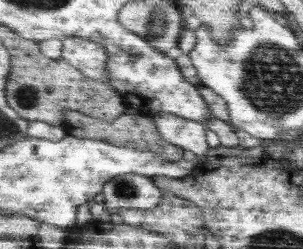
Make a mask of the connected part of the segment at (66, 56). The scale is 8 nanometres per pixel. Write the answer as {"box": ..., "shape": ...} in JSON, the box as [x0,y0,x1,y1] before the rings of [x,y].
{"box":[61,36,109,82],"shape":[[[68,36],[61,40],[63,43],[61,58],[69,62],[76,69],[81,70],[86,77],[95,80],[109,82],[106,68],[108,68],[108,51],[98,42],[78,37]]]}

